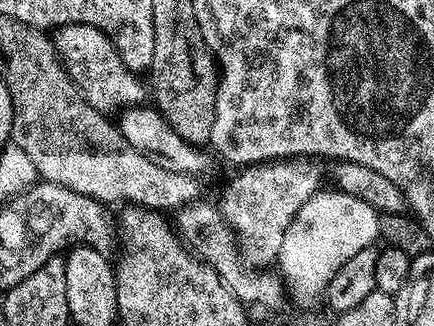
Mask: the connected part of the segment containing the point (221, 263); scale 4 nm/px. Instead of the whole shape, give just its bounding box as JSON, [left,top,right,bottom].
[174,200,288,308]

